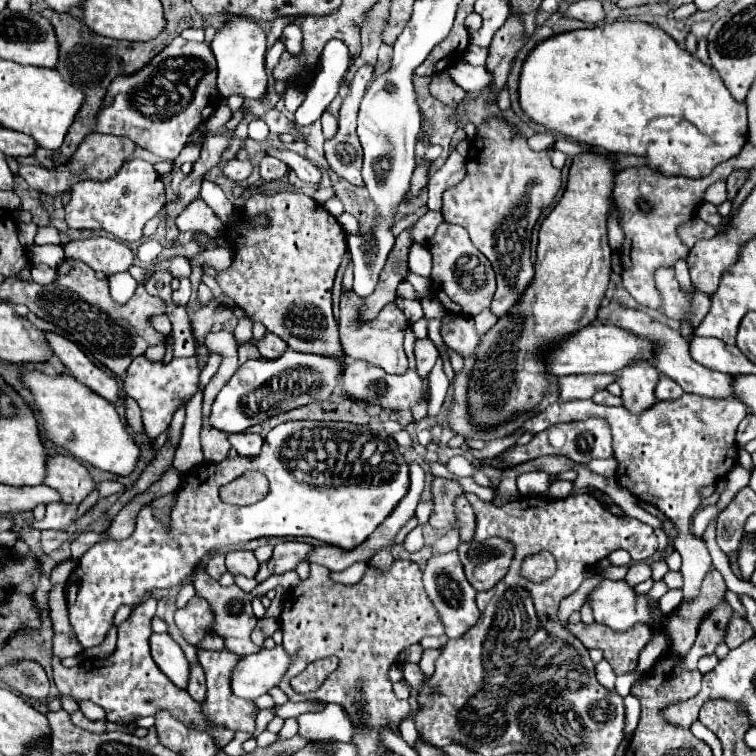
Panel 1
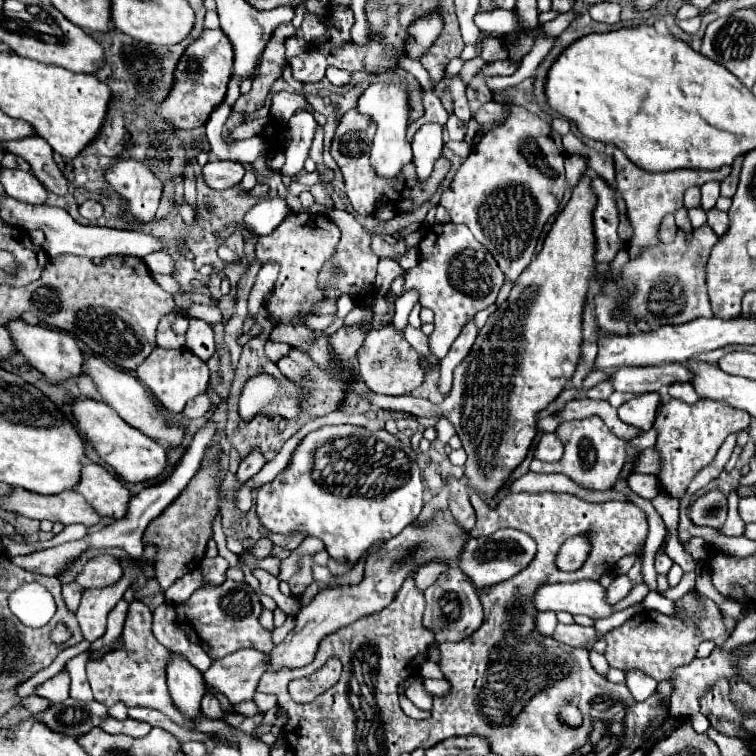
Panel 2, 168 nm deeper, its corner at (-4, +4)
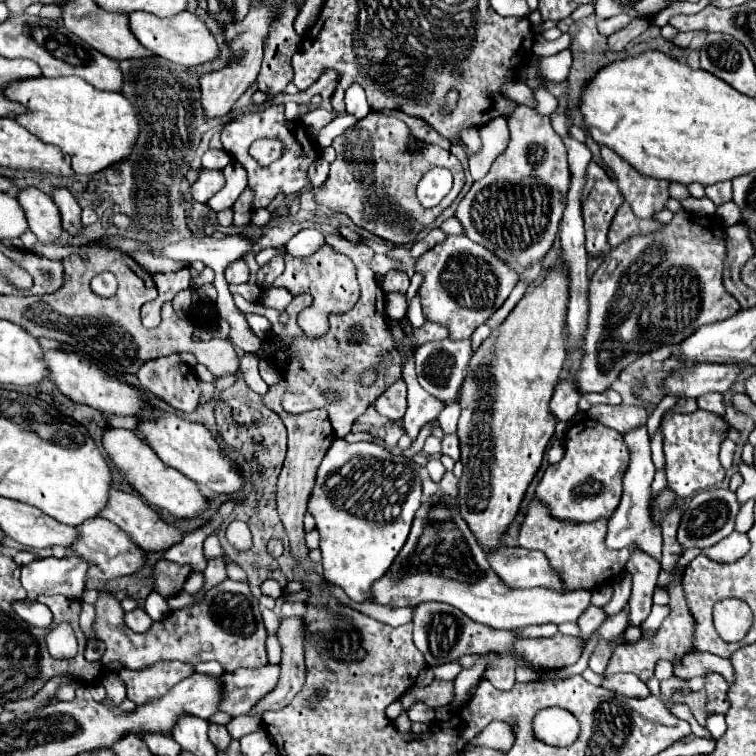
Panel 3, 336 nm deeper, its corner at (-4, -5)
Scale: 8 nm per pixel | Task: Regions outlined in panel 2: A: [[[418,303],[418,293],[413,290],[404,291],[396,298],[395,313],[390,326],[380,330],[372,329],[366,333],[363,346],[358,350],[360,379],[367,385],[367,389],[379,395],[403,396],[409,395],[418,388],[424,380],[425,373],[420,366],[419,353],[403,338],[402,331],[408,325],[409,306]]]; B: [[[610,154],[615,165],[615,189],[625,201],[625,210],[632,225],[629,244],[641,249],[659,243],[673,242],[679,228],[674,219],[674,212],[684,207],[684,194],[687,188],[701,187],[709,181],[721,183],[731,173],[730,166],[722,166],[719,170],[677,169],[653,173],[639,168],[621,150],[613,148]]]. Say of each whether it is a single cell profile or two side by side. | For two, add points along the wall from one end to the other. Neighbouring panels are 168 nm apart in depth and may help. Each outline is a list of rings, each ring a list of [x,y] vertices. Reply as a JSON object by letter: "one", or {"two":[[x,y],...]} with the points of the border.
{"A":"one","B":{"two":[[673,213],[668,213],[658,225],[657,237],[660,242]]}}

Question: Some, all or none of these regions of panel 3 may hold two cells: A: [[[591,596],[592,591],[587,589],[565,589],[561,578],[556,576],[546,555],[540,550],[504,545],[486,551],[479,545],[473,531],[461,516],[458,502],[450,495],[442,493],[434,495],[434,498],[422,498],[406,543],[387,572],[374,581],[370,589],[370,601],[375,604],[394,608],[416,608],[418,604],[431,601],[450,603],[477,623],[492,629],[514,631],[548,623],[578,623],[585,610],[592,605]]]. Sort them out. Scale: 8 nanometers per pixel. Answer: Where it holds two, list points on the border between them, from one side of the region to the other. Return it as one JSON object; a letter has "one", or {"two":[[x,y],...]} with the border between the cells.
{"A":{"two":[[487,551],[486,559],[490,568],[506,586],[548,586],[561,591],[564,589]]}}

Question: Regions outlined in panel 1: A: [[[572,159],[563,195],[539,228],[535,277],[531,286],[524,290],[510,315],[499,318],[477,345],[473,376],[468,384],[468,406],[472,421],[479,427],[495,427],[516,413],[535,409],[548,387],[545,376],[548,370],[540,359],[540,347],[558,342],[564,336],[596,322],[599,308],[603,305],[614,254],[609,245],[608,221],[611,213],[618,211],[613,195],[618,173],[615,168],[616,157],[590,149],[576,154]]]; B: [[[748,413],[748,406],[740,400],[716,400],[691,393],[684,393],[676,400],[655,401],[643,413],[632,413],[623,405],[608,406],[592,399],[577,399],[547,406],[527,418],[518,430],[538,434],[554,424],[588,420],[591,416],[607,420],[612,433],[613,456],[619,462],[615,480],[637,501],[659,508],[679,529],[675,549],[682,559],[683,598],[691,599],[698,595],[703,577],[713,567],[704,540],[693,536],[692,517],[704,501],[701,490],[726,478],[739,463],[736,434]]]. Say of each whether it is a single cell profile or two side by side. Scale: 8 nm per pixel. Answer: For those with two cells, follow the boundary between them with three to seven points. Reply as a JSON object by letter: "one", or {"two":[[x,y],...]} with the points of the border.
{"A":"one","B":"one"}

